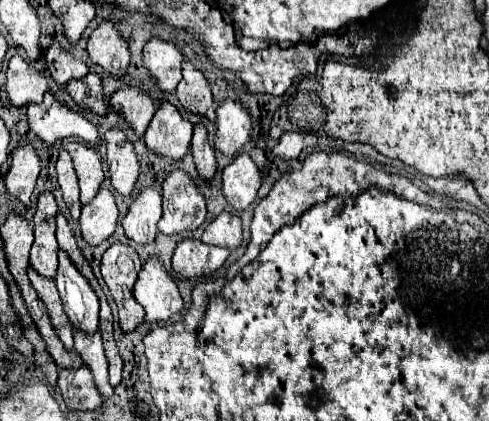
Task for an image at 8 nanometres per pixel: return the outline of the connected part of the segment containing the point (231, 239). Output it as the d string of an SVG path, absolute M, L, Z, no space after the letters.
M229 211L219 213L207 225L201 241L203 243L209 243L209 245L229 247L229 249L239 247L241 241L243 241L243 231L241 231L241 219L239 219L239 215L229 213Z

